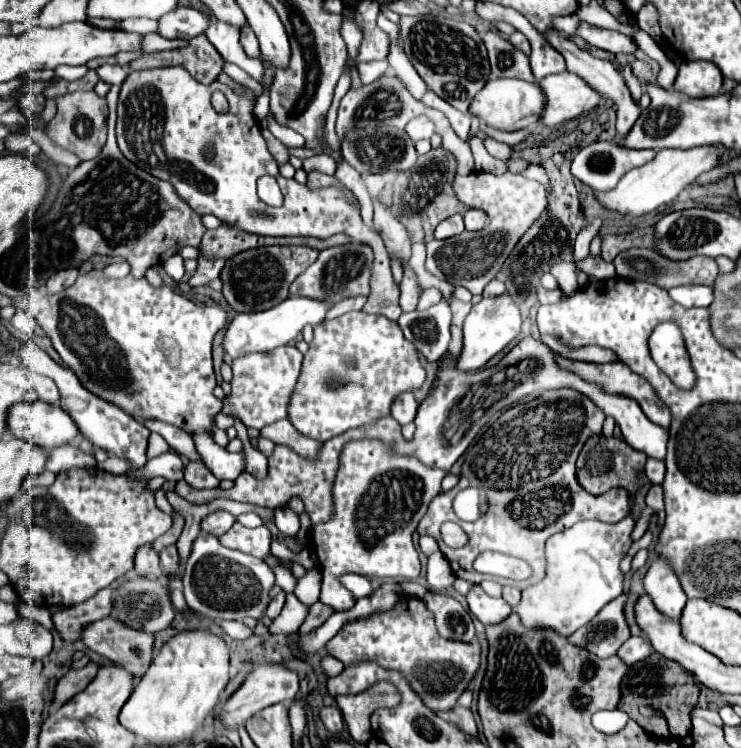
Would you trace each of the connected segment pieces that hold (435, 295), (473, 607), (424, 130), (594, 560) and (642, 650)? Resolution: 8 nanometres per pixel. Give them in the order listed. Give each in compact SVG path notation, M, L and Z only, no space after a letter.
M429 288L429 290L425 290L425 292L423 292L423 298L419 300L417 310L425 310L425 308L429 308L429 306L437 304L441 298L443 298L441 290L437 290L437 288Z
M473 586L467 594L469 610L483 622L483 624L497 624L511 614L511 606L503 598L493 598L485 594L479 586Z
M417 116L407 124L407 134L411 136L413 142L421 138L431 138L435 134L435 124L427 116Z
M629 496L631 512L617 524L603 522L577 522L569 530L553 534L545 546L547 574L541 582L523 590L519 606L513 608L525 626L553 628L563 636L571 636L575 630L591 622L599 610L613 598L623 594L625 574L621 572L621 560L627 556L633 540L631 530L635 526L633 506L635 496Z
M631 636L621 648L619 648L619 656L625 656L627 664L637 664L639 660L645 660L647 656L651 656L653 648L651 642L641 638L641 636Z

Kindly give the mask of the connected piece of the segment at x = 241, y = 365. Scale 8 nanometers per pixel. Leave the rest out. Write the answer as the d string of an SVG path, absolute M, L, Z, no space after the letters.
M281 346L273 352L251 352L247 356L239 356L231 362L233 380L231 394L223 400L223 414L239 418L247 428L261 430L277 420L287 418L287 404L291 400L291 392L299 380L303 354L295 346Z

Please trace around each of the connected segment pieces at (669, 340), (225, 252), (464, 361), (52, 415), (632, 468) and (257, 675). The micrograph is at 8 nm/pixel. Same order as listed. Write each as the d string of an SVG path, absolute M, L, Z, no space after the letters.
M663 322L653 330L649 336L649 350L655 364L678 388L689 390L694 386L696 376L689 364L683 334L675 322Z
M217 228L207 230L203 236L201 250L207 258L229 258L231 254L239 254L239 250L249 250L265 244L289 244L289 238L269 238L243 232L239 228Z
M501 294L495 298L483 298L473 306L463 326L463 354L457 360L457 368L463 372L473 372L485 366L495 354L499 354L511 340L515 340L521 332L521 314L517 304L509 294Z
M41 400L13 404L7 412L7 432L43 448L61 446L79 434L65 410Z
M593 436L585 442L579 458L577 458L577 478L579 484L589 492L589 494L603 494L611 488L623 486L629 492L637 492L643 486L641 470L645 466L645 454L633 450L627 442L619 438L603 438L603 436Z
M259 664L243 682L243 686L227 700L223 710L223 720L229 728L239 728L239 724L245 724L247 718L257 714L259 710L271 706L271 704L289 704L295 694L299 692L299 674L285 664Z

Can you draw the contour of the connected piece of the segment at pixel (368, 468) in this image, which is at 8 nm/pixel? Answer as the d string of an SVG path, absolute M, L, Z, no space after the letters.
M353 440L343 446L343 452L339 456L339 470L331 488L335 512L331 520L311 526L313 550L317 554L319 570L323 574L319 598L323 604L331 606L337 612L351 610L355 606L355 596L339 580L343 574L405 580L415 580L419 576L421 562L411 538L421 516L427 512L429 502L441 492L443 476L447 476L447 472L443 472L441 468L427 468L423 462L415 460L415 456L399 456L391 448L391 444L385 444L381 440Z

